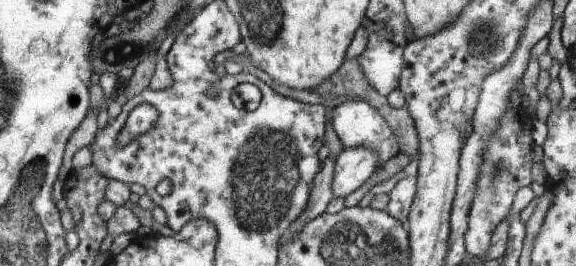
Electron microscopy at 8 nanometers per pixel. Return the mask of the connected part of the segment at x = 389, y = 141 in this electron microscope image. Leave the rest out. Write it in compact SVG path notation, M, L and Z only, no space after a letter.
M349 98L349 100L333 108L332 112L333 127L344 145L344 149L366 146L374 148L381 155L381 161L376 171L377 174L388 159L401 151L400 145L396 141L394 130L390 129L390 125L386 123L386 119L370 103Z

